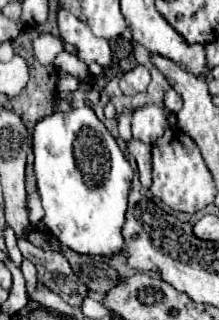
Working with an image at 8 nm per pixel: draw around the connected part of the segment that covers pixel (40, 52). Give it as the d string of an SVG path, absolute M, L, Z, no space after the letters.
M42 34L34 40L34 54L38 58L40 64L44 66L52 66L54 64L54 58L64 50L62 42L50 34Z

